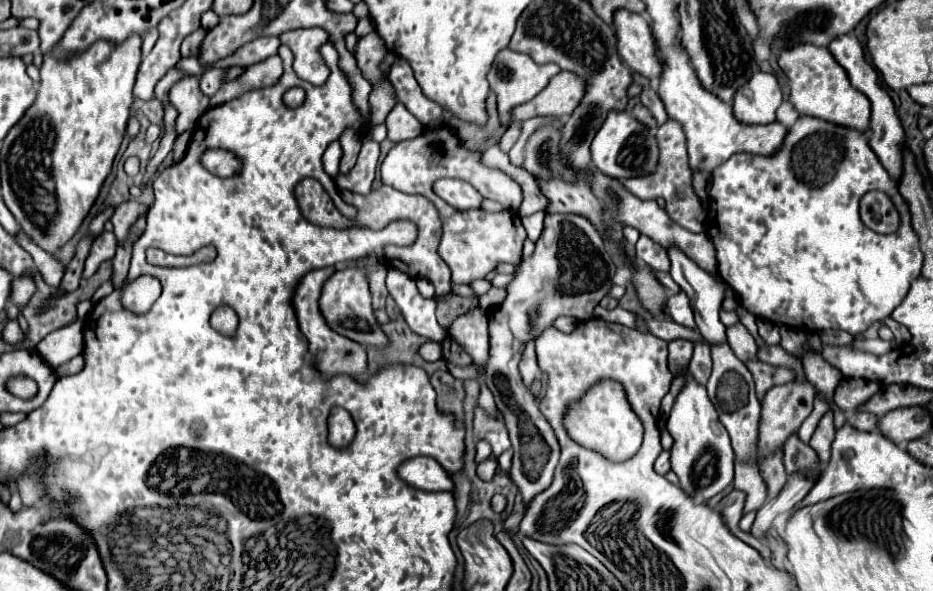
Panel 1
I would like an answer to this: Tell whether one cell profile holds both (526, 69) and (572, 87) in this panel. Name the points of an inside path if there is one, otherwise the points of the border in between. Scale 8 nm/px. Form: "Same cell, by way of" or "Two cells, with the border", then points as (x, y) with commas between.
Two cells, with the border (512, 121), (513, 109), (523, 103), (527, 103), (527, 101), (531, 101), (562, 70)

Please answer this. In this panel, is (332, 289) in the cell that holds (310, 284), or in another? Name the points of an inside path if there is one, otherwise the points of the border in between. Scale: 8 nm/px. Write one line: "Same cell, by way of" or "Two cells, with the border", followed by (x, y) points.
Two cells, with the border (334, 270), (334, 273), (323, 283), (318, 300), (320, 316), (323, 316), (327, 325), (332, 329)

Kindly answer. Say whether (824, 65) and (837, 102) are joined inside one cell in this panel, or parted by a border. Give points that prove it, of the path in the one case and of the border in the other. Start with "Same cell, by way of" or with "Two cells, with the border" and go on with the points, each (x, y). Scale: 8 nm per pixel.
Same cell, by way of (838, 78)

